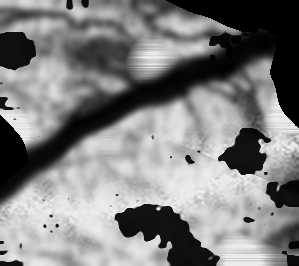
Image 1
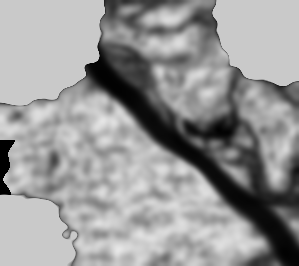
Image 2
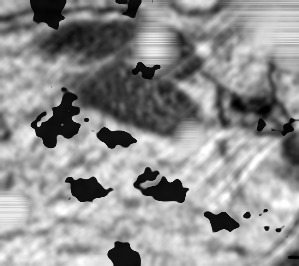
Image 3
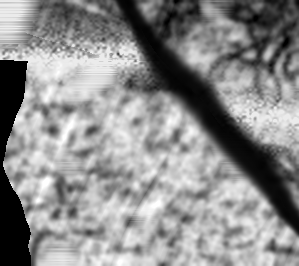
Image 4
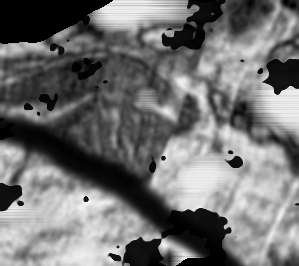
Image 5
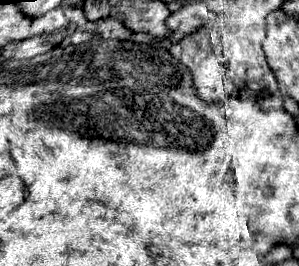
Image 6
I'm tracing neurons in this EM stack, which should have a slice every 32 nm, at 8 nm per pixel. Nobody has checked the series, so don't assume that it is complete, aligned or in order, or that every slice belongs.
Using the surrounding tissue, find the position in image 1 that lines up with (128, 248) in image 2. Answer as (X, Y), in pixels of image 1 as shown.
(124, 265)

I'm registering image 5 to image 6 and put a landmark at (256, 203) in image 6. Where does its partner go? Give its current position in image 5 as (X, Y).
(243, 242)

